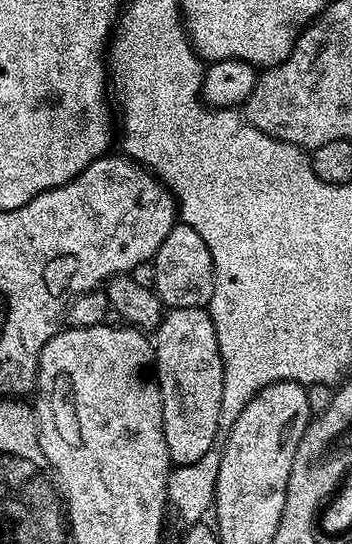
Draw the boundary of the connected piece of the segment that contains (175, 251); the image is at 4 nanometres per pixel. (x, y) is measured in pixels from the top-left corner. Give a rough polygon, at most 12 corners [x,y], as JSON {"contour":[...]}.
{"contour":[[175,223],[152,261],[167,309],[206,308],[214,263],[204,238]]}

